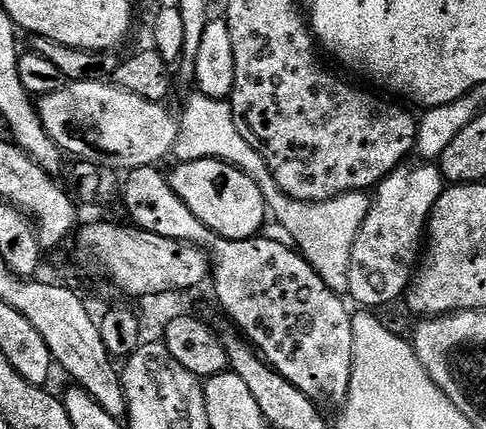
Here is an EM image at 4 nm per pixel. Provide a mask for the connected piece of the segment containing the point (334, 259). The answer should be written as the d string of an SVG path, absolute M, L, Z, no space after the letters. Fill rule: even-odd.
M272 189L266 195L266 199L273 218L275 214L276 220L291 233L290 241L297 247L298 253L315 269L317 276L321 276L323 283L333 291L346 291L353 244L370 206L368 195L362 190L354 190L331 198L327 202L312 204L295 202L281 191Z

